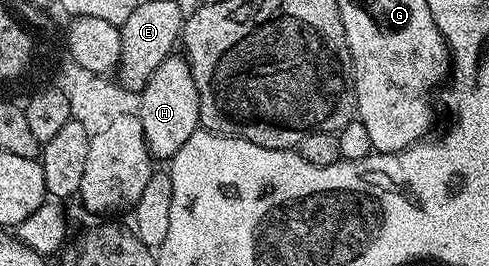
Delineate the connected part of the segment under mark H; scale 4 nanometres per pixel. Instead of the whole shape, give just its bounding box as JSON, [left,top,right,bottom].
[138,53,200,160]

